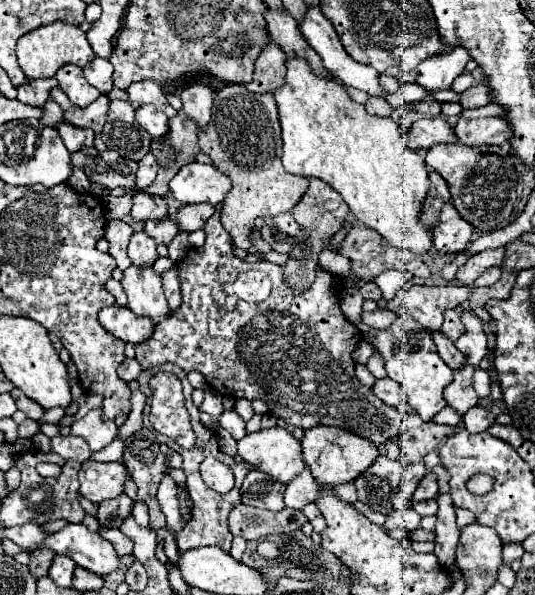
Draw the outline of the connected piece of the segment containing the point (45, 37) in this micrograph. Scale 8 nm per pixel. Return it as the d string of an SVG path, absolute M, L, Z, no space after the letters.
M52 23L26 33L22 39L18 39L16 53L18 53L18 63L28 79L54 77L56 71L66 63L86 67L96 57L96 53L92 53L92 47L86 39L86 33L80 27L68 23Z

